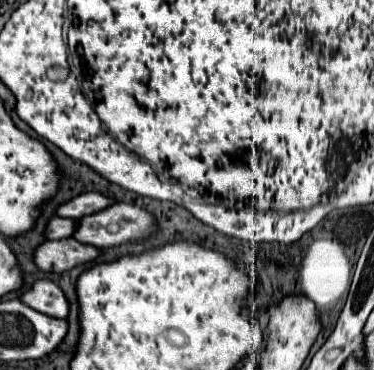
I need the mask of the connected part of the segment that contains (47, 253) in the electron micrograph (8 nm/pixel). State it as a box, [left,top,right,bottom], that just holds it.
[35,239,101,271]

